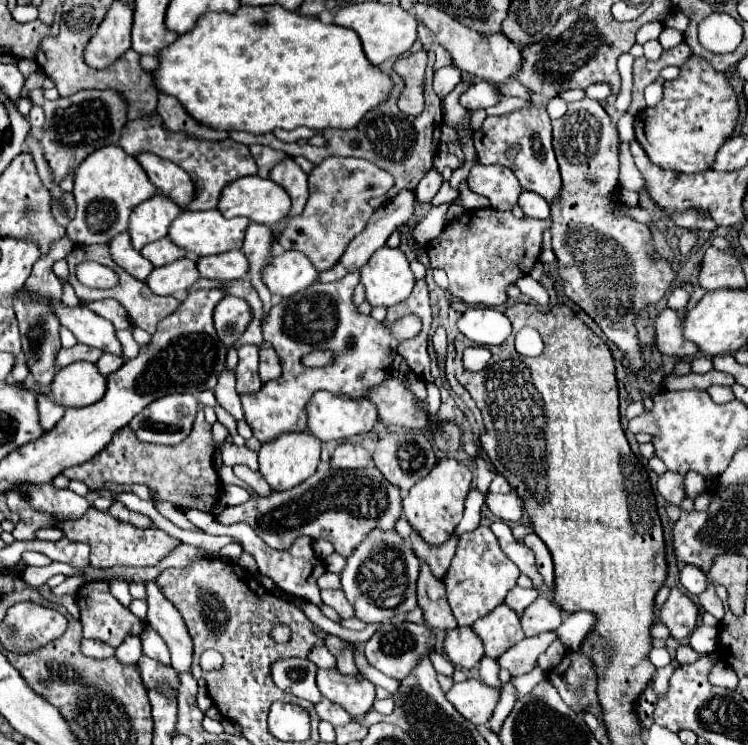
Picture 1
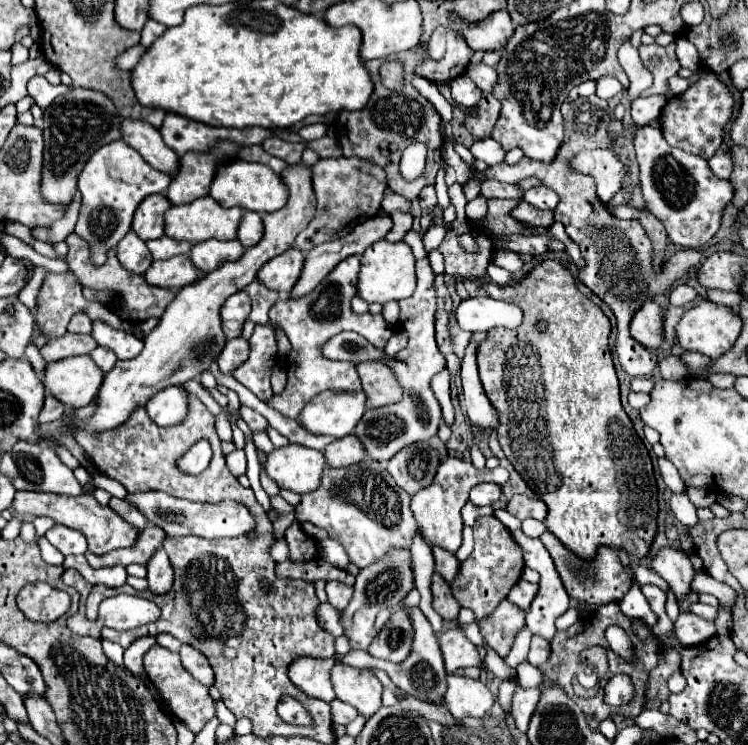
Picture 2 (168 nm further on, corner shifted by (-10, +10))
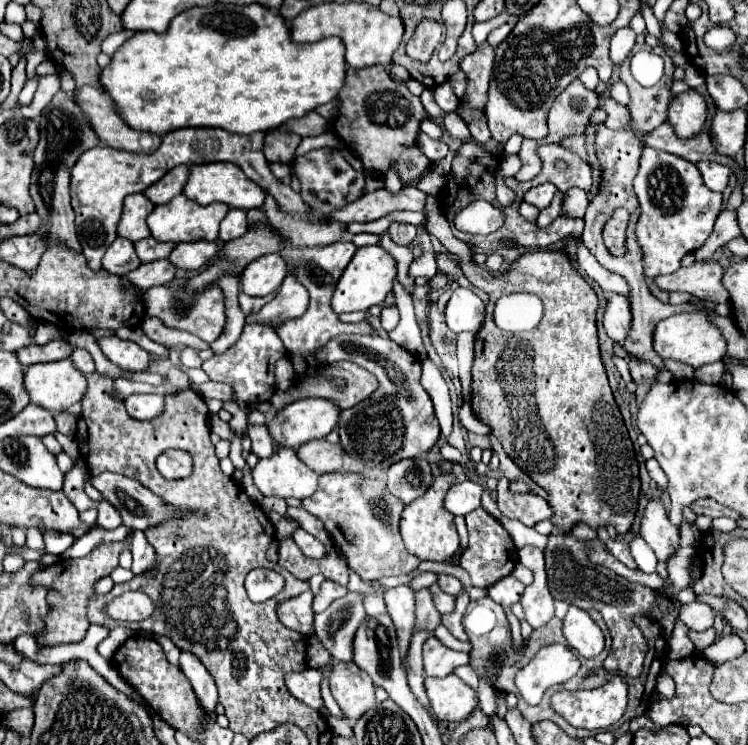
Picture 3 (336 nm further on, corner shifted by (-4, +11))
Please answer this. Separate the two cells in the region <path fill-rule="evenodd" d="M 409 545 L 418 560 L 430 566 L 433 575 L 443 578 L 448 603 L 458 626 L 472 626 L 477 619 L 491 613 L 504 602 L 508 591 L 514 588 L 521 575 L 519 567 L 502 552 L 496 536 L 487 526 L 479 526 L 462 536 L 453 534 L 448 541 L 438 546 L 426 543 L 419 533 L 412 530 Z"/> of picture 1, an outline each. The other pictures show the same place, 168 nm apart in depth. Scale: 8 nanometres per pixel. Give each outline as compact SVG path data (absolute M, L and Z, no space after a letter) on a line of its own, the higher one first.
M479 526L459 536L450 568L443 578L448 603L458 626L472 626L477 619L491 613L504 602L508 591L514 588L520 575L519 567L502 552L496 536L489 527Z
M412 530L409 537L409 545L412 546L412 550L418 556L418 560L426 562L430 566L432 574L439 578L446 576L458 542L459 536L457 534L453 534L448 541L438 546L426 543L415 530Z

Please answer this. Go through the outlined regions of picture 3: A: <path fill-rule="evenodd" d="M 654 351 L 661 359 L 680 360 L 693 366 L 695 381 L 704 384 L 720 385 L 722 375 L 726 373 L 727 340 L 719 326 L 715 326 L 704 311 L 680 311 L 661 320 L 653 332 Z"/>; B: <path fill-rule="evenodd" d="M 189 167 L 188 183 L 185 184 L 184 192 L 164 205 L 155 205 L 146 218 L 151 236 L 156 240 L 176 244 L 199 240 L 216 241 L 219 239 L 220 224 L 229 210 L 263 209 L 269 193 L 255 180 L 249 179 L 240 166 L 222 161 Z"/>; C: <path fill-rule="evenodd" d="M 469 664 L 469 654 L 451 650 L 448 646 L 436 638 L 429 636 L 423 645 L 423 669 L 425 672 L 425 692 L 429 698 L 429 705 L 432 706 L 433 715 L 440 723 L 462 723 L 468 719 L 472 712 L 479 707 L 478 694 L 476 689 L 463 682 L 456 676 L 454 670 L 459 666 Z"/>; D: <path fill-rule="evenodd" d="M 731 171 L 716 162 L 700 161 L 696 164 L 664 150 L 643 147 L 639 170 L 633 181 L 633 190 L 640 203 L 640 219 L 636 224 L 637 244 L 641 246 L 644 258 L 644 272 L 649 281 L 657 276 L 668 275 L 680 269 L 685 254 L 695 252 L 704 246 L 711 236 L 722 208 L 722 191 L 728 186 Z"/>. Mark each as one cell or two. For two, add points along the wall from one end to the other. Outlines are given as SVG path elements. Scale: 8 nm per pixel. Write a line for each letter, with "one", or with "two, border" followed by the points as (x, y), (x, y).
A: two, border (724, 360), (713, 361), (695, 369)
B: two, border (182, 193), (189, 199), (194, 199), (203, 205), (223, 202), (231, 208)
C: two, border (453, 673), (450, 672), (440, 677), (425, 677)
D: two, border (696, 164), (703, 182), (712, 190), (721, 193)

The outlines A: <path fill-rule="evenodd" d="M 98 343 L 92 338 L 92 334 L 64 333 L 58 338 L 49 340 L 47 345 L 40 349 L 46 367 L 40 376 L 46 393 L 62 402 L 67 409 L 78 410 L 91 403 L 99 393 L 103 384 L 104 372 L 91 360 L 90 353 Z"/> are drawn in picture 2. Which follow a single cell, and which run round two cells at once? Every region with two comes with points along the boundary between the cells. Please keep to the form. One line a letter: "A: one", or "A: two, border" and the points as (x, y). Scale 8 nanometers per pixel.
A: two, border (89, 354), (67, 356), (64, 359), (46, 364)

